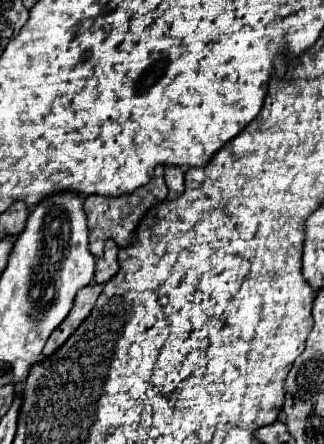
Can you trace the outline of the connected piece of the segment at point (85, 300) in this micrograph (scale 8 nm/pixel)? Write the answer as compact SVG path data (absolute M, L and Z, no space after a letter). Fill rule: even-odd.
M87 285L87 287L83 287L83 289L77 291L69 315L51 333L51 337L45 343L45 349L43 349L45 357L51 355L59 345L63 345L63 339L67 339L73 333L73 329L77 329L79 323L87 317L87 313L91 313L91 309L93 309L93 305L95 305L95 301L97 301L97 297L99 297L101 291L103 291L103 285Z

